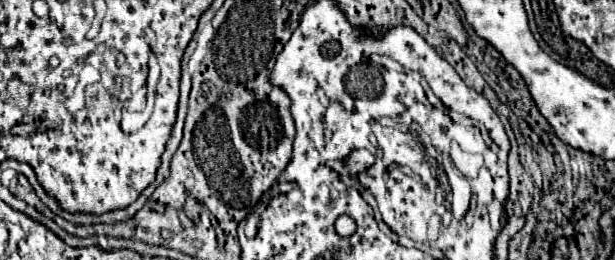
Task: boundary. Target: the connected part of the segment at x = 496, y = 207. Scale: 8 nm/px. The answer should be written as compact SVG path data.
M498 200L492 201L488 206L490 224L493 230L500 232L503 228L504 206Z

